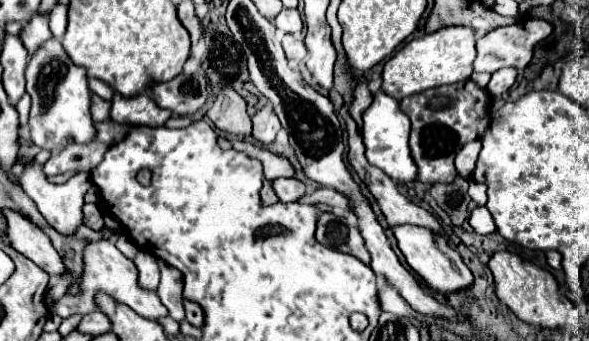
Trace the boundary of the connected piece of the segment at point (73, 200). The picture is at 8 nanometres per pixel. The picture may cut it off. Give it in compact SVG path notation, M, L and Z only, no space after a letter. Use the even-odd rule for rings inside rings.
M24 159L22 161L24 171L18 177L20 187L24 189L24 193L36 203L38 211L44 215L44 219L60 233L64 235L72 235L76 231L76 227L82 223L82 205L84 205L84 193L90 189L90 175L88 173L78 173L72 179L68 179L62 185L50 183L42 171L42 167L36 165L34 159Z

